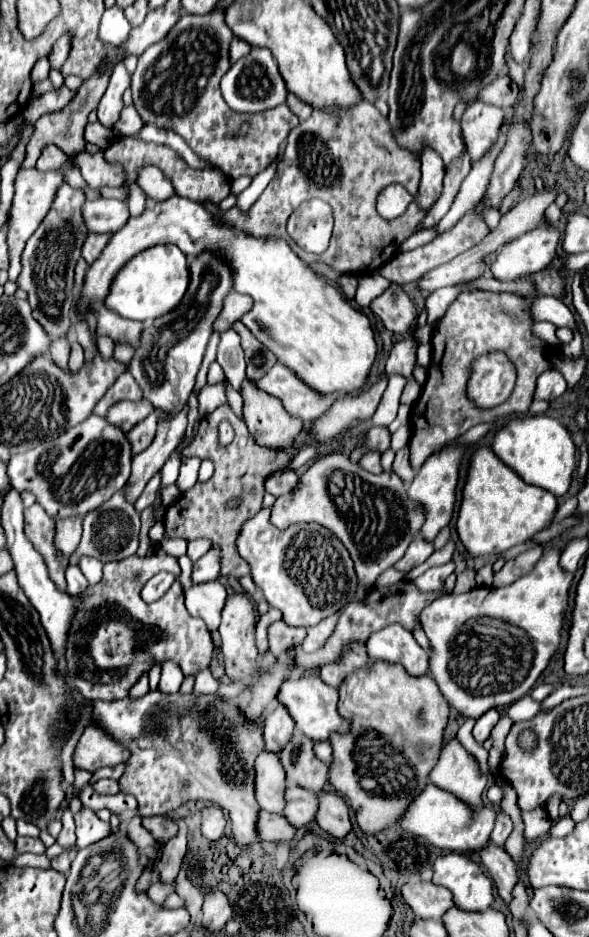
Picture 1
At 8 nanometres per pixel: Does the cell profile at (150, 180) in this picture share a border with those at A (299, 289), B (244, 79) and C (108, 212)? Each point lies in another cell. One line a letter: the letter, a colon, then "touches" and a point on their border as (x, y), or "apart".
A: touches (164, 200)
B: apart
C: apart

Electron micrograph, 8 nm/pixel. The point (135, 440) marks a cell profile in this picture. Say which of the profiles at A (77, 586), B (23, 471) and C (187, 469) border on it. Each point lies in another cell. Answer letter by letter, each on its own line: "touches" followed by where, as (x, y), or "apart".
A: apart
B: touches (128, 443)
C: apart

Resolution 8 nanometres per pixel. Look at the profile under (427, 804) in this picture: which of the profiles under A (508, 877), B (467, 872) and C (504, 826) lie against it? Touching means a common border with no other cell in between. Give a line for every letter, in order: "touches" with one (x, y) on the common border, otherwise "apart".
A: touches (482, 848)
B: touches (459, 852)
C: touches (493, 825)

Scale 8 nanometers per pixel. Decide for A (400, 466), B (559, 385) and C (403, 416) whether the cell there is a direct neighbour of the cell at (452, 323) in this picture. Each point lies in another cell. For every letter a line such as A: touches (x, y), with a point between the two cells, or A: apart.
A: touches (408, 459)
B: touches (536, 380)
C: touches (411, 416)

